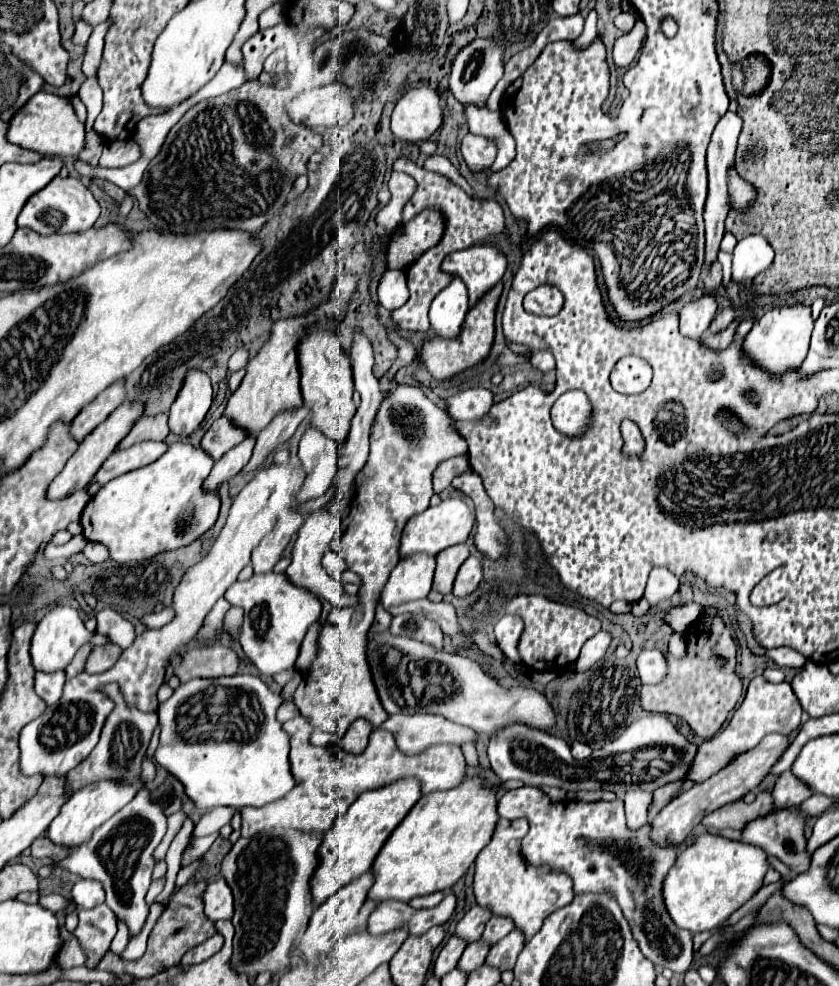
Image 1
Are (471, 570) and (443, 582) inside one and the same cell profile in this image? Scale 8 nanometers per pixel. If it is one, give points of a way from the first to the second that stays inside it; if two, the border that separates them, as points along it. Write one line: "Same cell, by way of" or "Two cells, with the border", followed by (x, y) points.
Two cells, with the border (452, 594), (457, 572), (470, 555)

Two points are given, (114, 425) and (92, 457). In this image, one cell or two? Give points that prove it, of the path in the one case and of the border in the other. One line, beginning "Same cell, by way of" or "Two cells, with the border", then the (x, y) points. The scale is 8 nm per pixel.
Same cell, by way of (103, 444)

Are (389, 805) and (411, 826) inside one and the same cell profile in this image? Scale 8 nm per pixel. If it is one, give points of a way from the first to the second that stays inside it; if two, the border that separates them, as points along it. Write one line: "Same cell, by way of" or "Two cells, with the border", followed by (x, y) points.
Two cells, with the border (370, 871), (377, 854), (381, 851), (387, 838), (399, 826), (403, 818), (407, 816), (411, 808), (421, 799), (422, 795)

